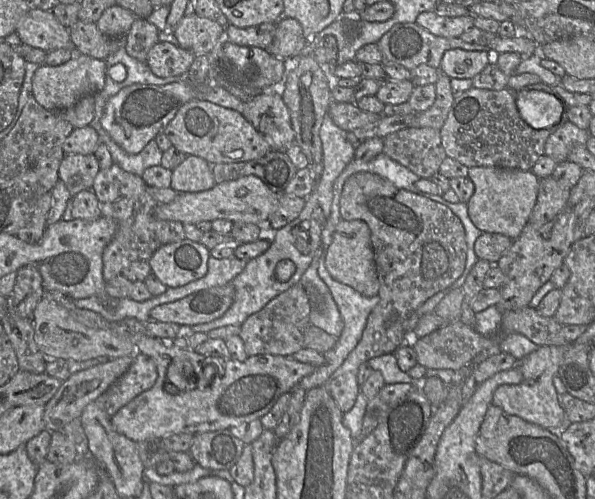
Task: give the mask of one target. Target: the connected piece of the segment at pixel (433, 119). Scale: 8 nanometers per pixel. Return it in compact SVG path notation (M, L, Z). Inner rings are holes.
M440 70L435 88L436 98L433 105L416 116L412 122L412 127L430 127L438 130L443 127L452 107L454 97L450 86L450 78Z

